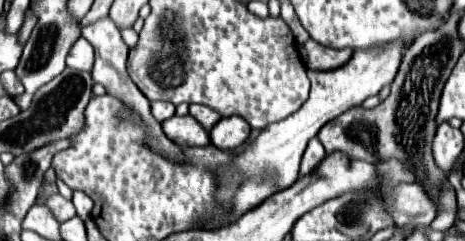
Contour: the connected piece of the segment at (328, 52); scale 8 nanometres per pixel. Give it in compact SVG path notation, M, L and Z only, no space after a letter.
M309 39L303 49L307 51L307 67L311 71L333 71L333 69L339 69L343 67L353 51L347 49L347 51L335 51L335 49L329 49L329 47L323 47L319 43L315 43L313 39Z

